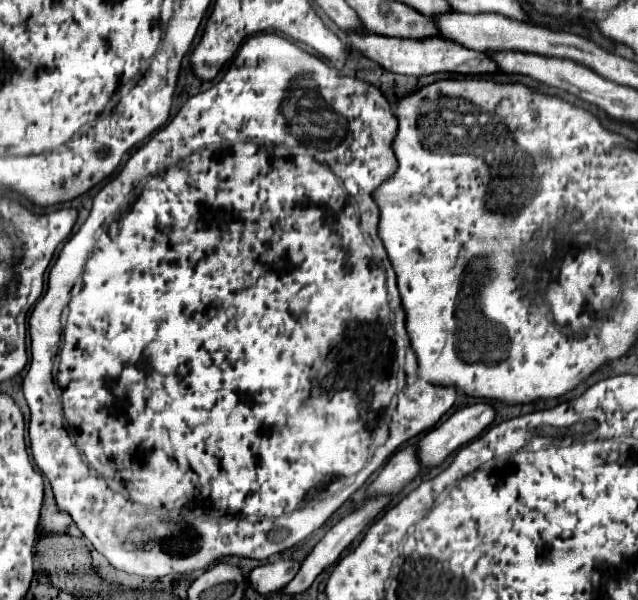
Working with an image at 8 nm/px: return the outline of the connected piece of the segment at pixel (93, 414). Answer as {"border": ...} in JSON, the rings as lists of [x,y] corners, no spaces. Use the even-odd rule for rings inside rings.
{"border":[[[260,33],[260,35],[252,35],[252,37],[248,37],[248,39],[244,41],[244,45],[240,47],[238,57],[234,57],[234,61],[232,61],[230,67],[226,69],[224,79],[222,79],[220,83],[216,83],[212,89],[208,89],[208,91],[204,91],[204,93],[200,93],[200,95],[194,95],[190,101],[186,101],[184,107],[176,113],[176,117],[174,117],[164,129],[160,129],[154,137],[150,137],[150,139],[146,141],[146,145],[142,145],[142,147],[126,161],[126,165],[120,169],[120,173],[114,175],[114,177],[98,191],[98,195],[94,197],[94,205],[92,205],[90,217],[88,217],[86,223],[78,229],[78,233],[72,235],[72,237],[66,241],[66,245],[62,247],[62,251],[60,251],[60,255],[58,255],[58,261],[54,263],[49,271],[48,289],[46,289],[44,297],[36,303],[36,307],[34,307],[34,311],[32,311],[32,315],[30,315],[30,339],[32,339],[32,347],[34,347],[34,353],[32,353],[34,357],[32,357],[32,361],[30,361],[30,371],[26,373],[24,385],[22,385],[22,387],[24,387],[26,403],[28,403],[28,407],[30,407],[28,435],[30,447],[32,447],[32,457],[34,457],[34,461],[36,461],[38,469],[48,477],[58,507],[60,507],[62,511],[66,511],[66,513],[72,517],[72,521],[76,523],[76,527],[78,527],[78,529],[84,533],[84,537],[92,543],[92,547],[94,547],[98,553],[102,553],[102,555],[110,561],[112,567],[116,567],[116,569],[120,569],[120,571],[126,571],[126,573],[142,575],[142,577],[164,577],[164,575],[170,575],[170,573],[192,573],[192,571],[196,571],[196,569],[208,569],[208,567],[212,567],[218,559],[228,557],[228,555],[252,557],[252,559],[270,559],[274,553],[282,553],[282,551],[294,547],[298,541],[306,539],[312,531],[316,531],[316,529],[318,529],[318,527],[320,527],[320,525],[322,525],[322,523],[324,523],[324,521],[326,521],[326,519],[328,519],[328,517],[330,517],[330,515],[332,515],[332,513],[334,513],[354,491],[356,491],[356,489],[360,489],[360,487],[366,483],[366,479],[368,479],[374,471],[378,471],[378,469],[384,467],[384,463],[390,459],[390,455],[392,455],[402,443],[406,443],[408,439],[412,439],[412,437],[416,437],[416,435],[420,435],[420,433],[432,429],[432,427],[440,421],[440,417],[454,405],[454,401],[456,401],[456,387],[434,385],[434,383],[428,383],[428,381],[420,379],[420,377],[418,377],[418,363],[416,363],[414,351],[410,345],[408,345],[408,349],[406,349],[404,337],[400,337],[400,335],[394,331],[394,327],[392,327],[391,323],[384,324],[384,322],[382,322],[382,325],[386,330],[387,325],[390,326],[390,329],[393,329],[392,340],[396,350],[394,366],[395,372],[397,372],[397,378],[399,379],[401,376],[402,378],[405,377],[405,383],[403,383],[403,386],[397,394],[396,381],[374,381],[374,389],[368,385],[376,371],[370,371],[370,373],[368,373],[370,377],[336,377],[336,383],[340,383],[340,387],[346,387],[346,391],[344,391],[344,393],[338,393],[338,391],[330,393],[330,401],[326,401],[324,389],[318,389],[318,393],[312,393],[312,379],[318,381],[320,375],[322,375],[322,377],[326,375],[326,373],[322,371],[324,365],[326,365],[326,369],[328,369],[328,365],[332,365],[332,363],[336,363],[336,367],[342,365],[342,363],[350,363],[350,365],[358,365],[358,367],[360,367],[360,363],[364,363],[364,365],[368,363],[368,361],[366,361],[368,357],[372,357],[372,361],[374,361],[374,357],[376,357],[376,353],[378,353],[378,347],[380,347],[378,335],[382,335],[382,333],[378,333],[378,329],[372,329],[372,327],[366,325],[366,323],[368,323],[368,311],[374,311],[376,307],[384,305],[380,303],[380,297],[385,297],[390,307],[390,295],[388,295],[388,285],[386,285],[386,263],[380,263],[380,259],[374,255],[374,247],[382,247],[382,241],[380,237],[378,237],[378,217],[380,217],[380,213],[378,213],[378,205],[376,205],[374,199],[372,199],[372,193],[374,193],[374,189],[376,189],[378,185],[382,185],[386,179],[390,179],[390,177],[394,175],[396,167],[398,167],[396,157],[394,157],[394,151],[392,151],[392,139],[396,137],[396,131],[398,131],[398,119],[396,119],[396,115],[394,115],[394,111],[392,111],[392,105],[386,101],[386,97],[380,93],[378,87],[374,87],[374,85],[370,85],[370,83],[366,83],[366,81],[360,81],[360,79],[356,79],[356,77],[346,77],[346,75],[338,73],[334,67],[326,65],[322,59],[318,59],[318,57],[314,57],[314,55],[302,51],[298,45],[294,45],[292,41],[288,41],[288,39],[280,37],[280,35],[264,35],[264,33]],[[75,284],[76,288],[80,287],[80,293],[73,295],[72,288],[74,288]],[[66,305],[68,305],[68,317],[66,317],[64,337],[62,337],[60,315],[62,315],[62,311],[64,311]],[[342,337],[344,337],[344,349],[340,351],[340,343],[336,343],[336,341],[340,341]],[[58,351],[60,351],[60,357],[62,357],[62,367],[60,367],[60,363],[58,363],[56,379],[58,379],[58,387],[60,387],[60,381],[62,381],[62,387],[60,387],[60,389],[62,389],[62,411],[64,411],[64,415],[62,415],[62,411],[60,411],[60,395],[54,391],[54,375],[52,375],[52,369],[54,369],[54,361],[56,361]],[[346,379],[358,379],[358,387],[354,387],[354,389],[350,387],[350,389],[348,389],[348,385],[346,385],[348,381],[346,381]],[[392,395],[395,395],[394,405],[388,413],[382,413],[384,409],[390,405]],[[64,423],[68,423],[68,431],[72,431],[74,441],[70,439],[70,435],[68,435]],[[248,519],[264,519],[264,523],[236,523],[236,521],[248,521]],[[204,521],[210,523],[210,531],[200,533],[200,531],[202,531],[200,525],[202,525]],[[158,523],[172,523],[172,529],[174,529],[174,527],[184,527],[184,529],[188,527],[188,529],[192,529],[194,533],[198,533],[198,539],[194,539],[194,543],[192,543],[192,553],[186,555],[186,557],[172,557],[172,555],[164,553],[164,547],[162,547],[162,537],[164,537],[164,535],[158,535],[158,529],[156,529]]]}

